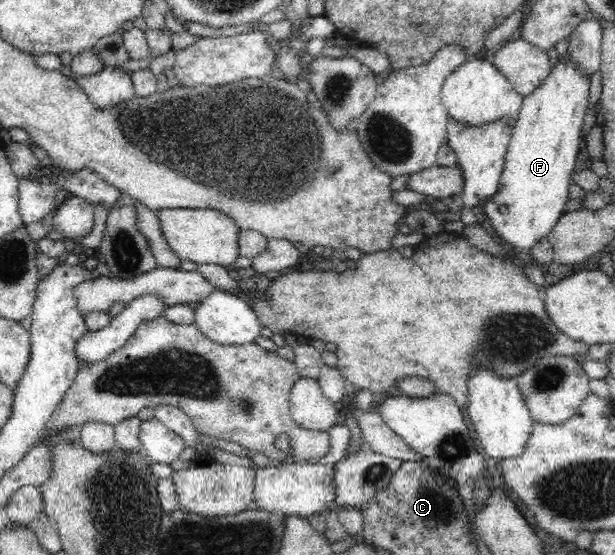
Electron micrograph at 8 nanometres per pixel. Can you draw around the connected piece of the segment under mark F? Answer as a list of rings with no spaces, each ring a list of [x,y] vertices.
[[[568,55],[552,68],[551,74],[541,83],[541,87],[523,97],[523,108],[512,128],[506,150],[499,188],[490,199],[485,200],[483,206],[493,232],[519,254],[530,254],[530,250],[537,243],[547,239],[561,215],[566,212],[565,205],[571,199],[573,168],[581,144],[581,127],[588,111],[589,88],[589,81],[579,73]]]

